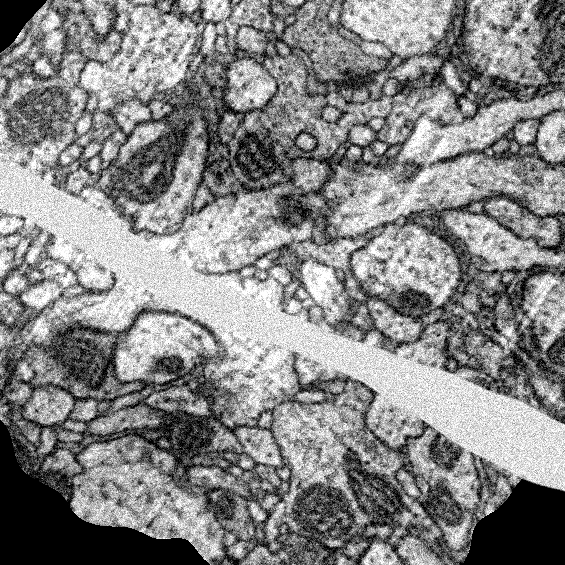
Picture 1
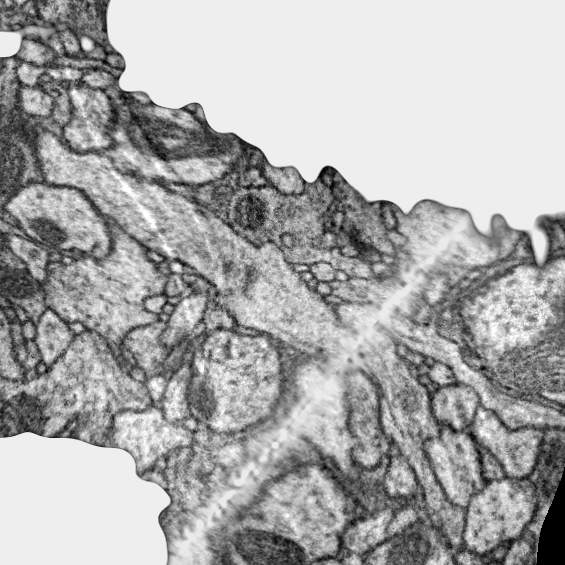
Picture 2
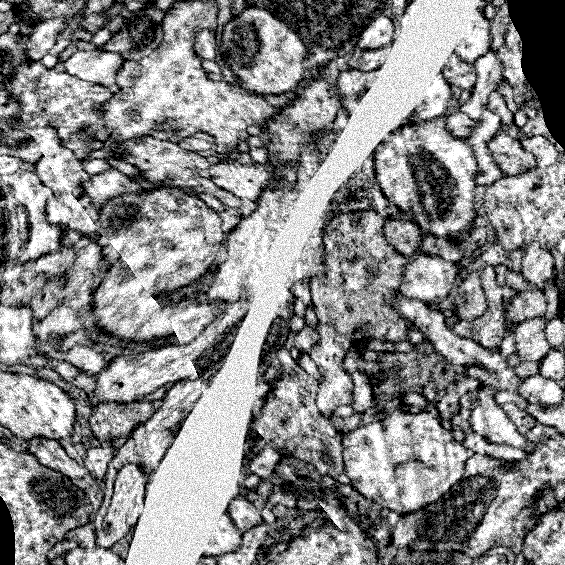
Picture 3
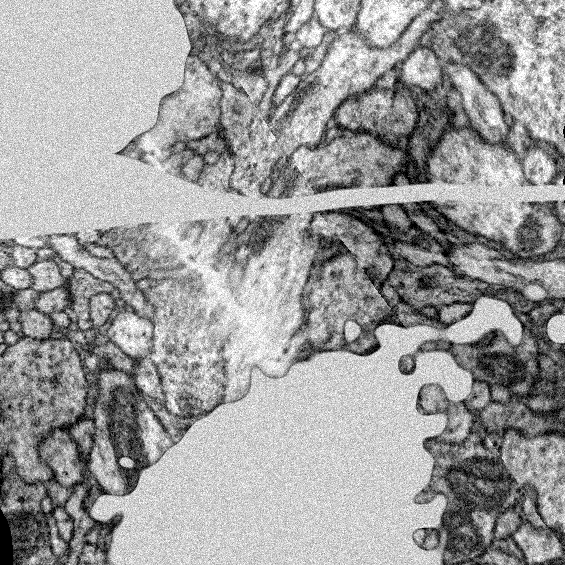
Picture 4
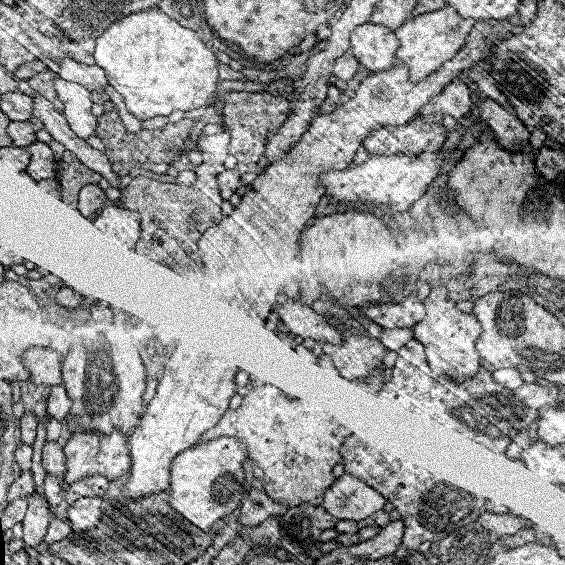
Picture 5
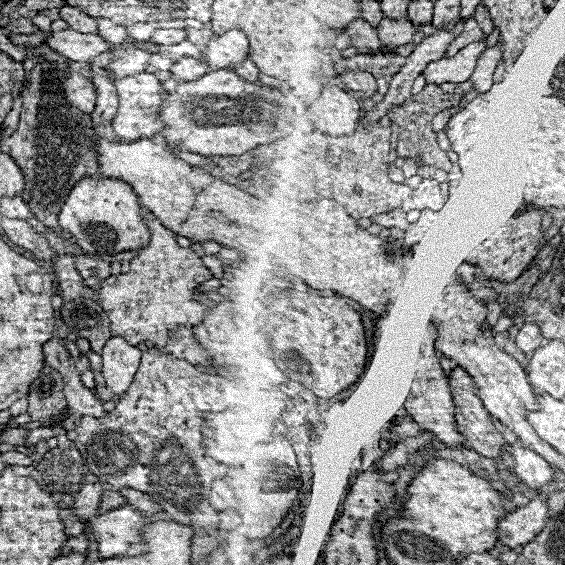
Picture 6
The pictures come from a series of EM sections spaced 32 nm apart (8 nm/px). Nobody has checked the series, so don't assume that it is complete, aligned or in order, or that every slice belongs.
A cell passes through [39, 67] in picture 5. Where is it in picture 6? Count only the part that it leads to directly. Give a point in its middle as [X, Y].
[482, 18]

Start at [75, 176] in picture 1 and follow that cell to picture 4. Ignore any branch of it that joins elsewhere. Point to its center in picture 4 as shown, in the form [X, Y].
[94, 563]

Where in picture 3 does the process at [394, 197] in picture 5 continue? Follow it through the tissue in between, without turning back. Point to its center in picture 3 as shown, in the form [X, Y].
[125, 380]

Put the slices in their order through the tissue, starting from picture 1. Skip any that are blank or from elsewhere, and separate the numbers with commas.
1, 2, 5, 6, 4, 3

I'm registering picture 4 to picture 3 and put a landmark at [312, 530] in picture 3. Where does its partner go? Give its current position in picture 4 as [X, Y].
[250, 29]

